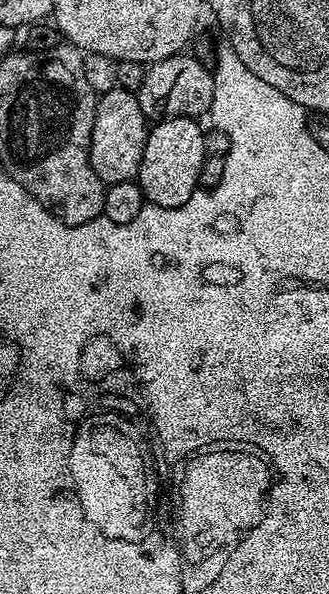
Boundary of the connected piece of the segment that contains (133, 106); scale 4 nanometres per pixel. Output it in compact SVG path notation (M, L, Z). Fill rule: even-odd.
M116 89L98 98L90 141L90 163L102 183L132 182L137 179L147 133L148 119L140 108L137 93Z

